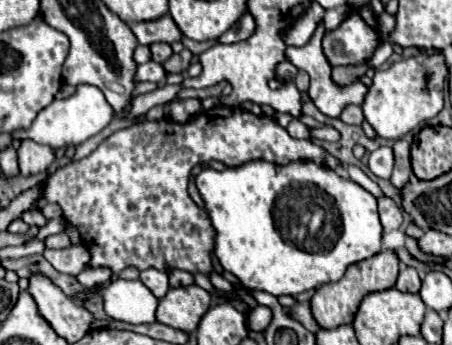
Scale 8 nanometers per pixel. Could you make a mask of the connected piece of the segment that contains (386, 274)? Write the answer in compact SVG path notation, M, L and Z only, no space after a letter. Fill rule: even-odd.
M386 249L376 253L376 255L372 255L370 259L364 259L360 263L350 265L340 281L326 283L326 285L316 289L314 297L310 299L310 307L312 307L314 319L318 321L318 325L322 329L324 327L338 327L338 325L344 325L344 323L352 323L354 313L358 311L358 305L360 305L360 299L366 293L384 291L384 289L394 287L396 275L398 275L398 255L394 251L386 251Z

